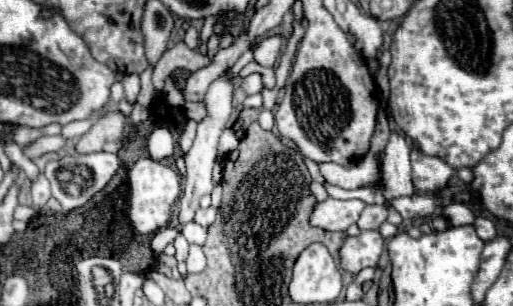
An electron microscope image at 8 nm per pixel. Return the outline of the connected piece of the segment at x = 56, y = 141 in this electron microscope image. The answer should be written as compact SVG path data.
M43 136L43 138L39 138L39 142L35 142L35 146L31 146L31 150L23 148L23 152L29 158L39 158L41 154L61 150L65 144L67 144L67 140L63 136Z

